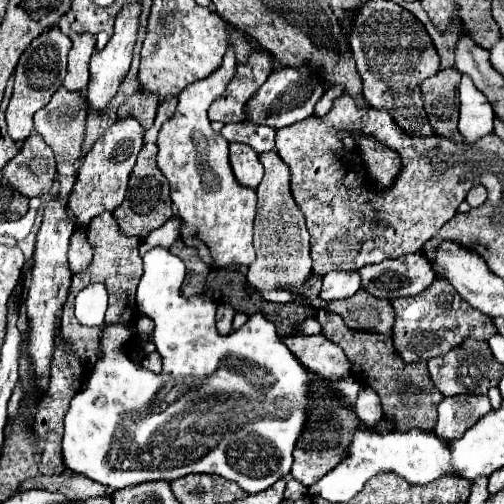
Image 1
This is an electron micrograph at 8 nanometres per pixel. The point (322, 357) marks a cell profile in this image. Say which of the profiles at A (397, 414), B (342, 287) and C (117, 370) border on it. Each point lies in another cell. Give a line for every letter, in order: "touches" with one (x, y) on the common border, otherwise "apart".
A: touches (341, 349)
B: apart
C: touches (297, 359)

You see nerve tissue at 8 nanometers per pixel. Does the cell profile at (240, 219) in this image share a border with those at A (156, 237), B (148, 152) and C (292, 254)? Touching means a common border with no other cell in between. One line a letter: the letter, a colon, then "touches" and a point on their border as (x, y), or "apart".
A: touches (178, 225)
B: touches (165, 179)
C: touches (252, 228)

